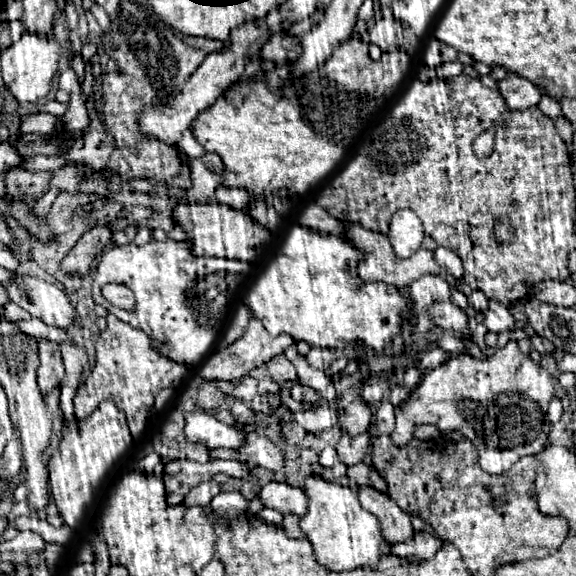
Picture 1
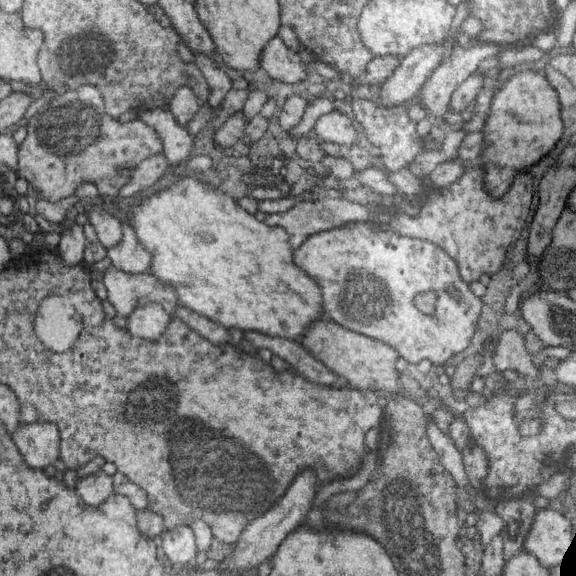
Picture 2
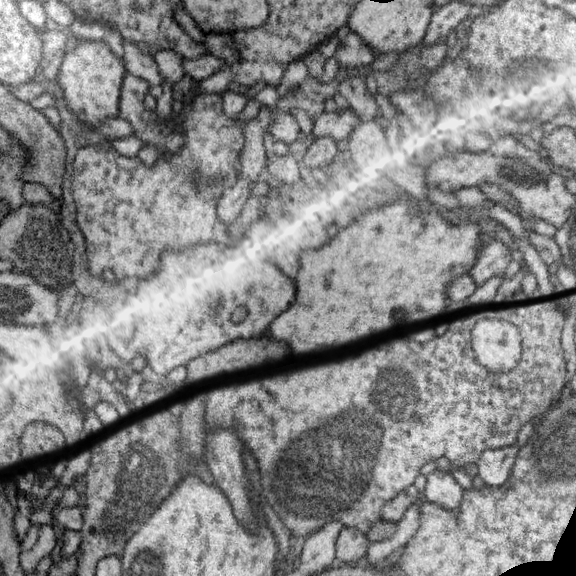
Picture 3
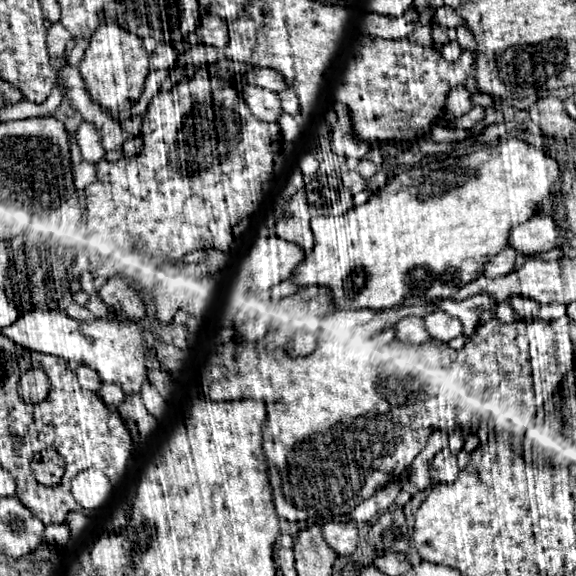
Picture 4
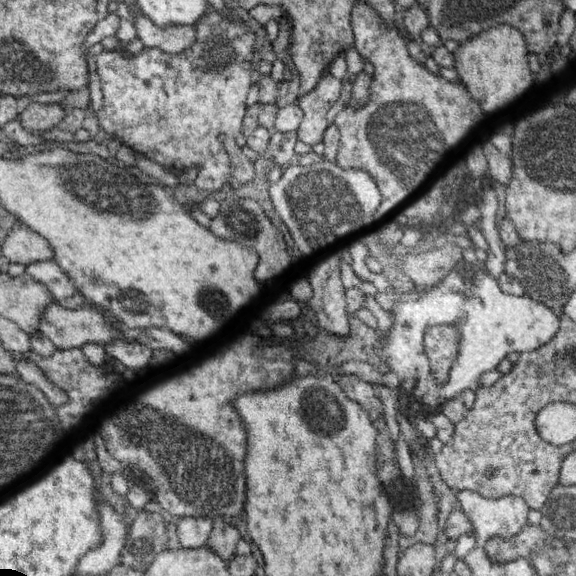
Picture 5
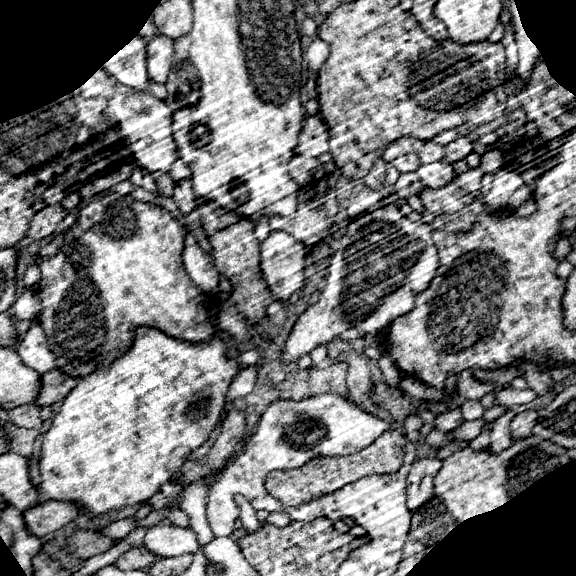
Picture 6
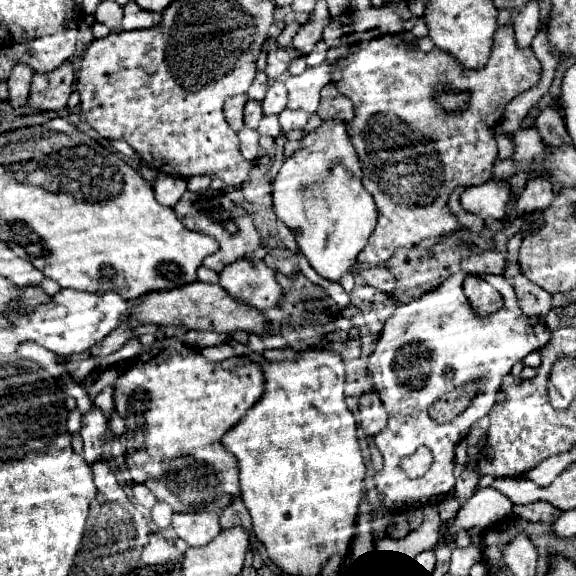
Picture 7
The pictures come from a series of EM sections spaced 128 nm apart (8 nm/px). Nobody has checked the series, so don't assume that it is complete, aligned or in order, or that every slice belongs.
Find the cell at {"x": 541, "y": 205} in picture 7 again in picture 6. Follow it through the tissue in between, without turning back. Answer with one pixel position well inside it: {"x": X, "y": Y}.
{"x": 522, "y": 427}

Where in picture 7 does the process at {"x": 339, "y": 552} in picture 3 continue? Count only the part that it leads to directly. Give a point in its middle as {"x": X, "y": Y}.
{"x": 197, "y": 529}

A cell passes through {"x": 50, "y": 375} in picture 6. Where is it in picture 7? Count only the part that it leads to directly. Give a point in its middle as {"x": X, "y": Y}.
{"x": 237, "y": 515}

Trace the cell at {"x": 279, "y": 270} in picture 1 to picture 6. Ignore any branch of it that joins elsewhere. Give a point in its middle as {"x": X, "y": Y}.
{"x": 233, "y": 92}

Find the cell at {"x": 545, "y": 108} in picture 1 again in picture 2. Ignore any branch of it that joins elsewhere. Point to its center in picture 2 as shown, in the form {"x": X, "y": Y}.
{"x": 0, "y": 398}

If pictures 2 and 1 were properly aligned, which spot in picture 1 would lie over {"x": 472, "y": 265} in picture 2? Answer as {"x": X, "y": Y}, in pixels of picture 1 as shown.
{"x": 120, "y": 336}

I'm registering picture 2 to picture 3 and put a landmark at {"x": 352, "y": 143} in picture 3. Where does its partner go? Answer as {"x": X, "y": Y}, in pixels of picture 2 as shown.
{"x": 259, "y": 127}

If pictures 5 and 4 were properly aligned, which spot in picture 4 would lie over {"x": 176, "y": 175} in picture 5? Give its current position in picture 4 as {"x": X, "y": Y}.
{"x": 398, "y": 154}

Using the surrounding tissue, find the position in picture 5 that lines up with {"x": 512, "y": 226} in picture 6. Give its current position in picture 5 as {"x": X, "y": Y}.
{"x": 373, "y": 81}

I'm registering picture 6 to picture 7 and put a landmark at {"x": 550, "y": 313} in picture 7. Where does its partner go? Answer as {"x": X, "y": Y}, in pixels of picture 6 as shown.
{"x": 414, "y": 519}

